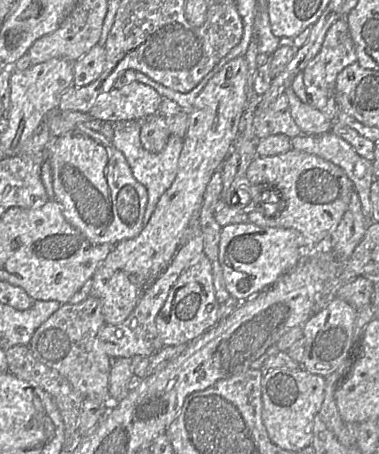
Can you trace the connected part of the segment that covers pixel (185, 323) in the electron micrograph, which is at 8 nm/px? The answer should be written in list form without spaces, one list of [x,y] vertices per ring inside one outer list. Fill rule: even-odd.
[[[202,254],[179,276],[156,318],[156,327],[164,346],[188,345],[218,323],[220,304],[215,296],[213,267],[210,259]]]

